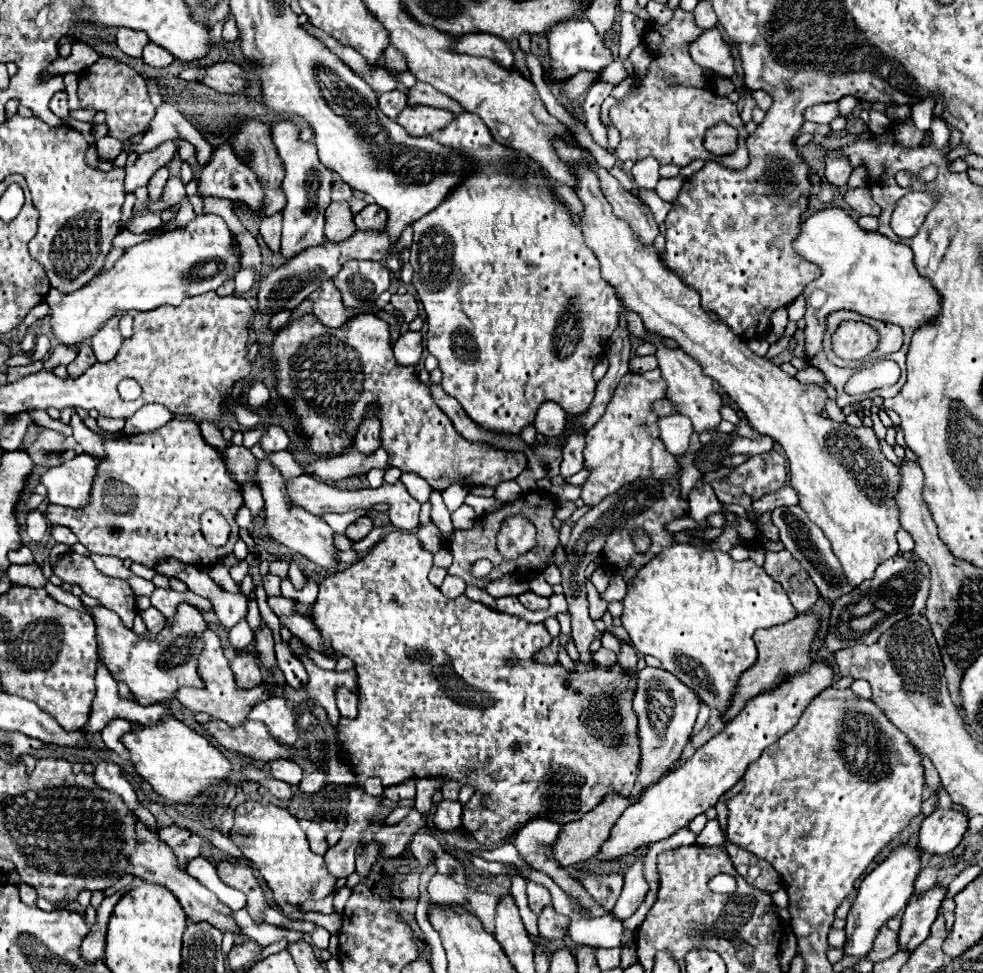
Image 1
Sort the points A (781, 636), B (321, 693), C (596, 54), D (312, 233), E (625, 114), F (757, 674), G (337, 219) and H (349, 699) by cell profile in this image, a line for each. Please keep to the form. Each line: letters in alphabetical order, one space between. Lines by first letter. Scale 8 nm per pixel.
A F
B
C
D
E
G
H

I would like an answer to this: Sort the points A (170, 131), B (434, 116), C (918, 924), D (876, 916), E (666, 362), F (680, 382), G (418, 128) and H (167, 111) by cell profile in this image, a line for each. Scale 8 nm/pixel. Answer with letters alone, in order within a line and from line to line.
A H
B G
C
D
E F

